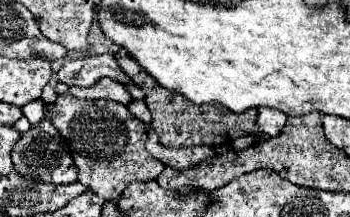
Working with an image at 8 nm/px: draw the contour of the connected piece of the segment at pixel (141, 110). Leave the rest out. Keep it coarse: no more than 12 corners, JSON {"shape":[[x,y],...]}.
{"shape":[[132,100],[128,110],[150,124],[152,114],[144,100]]}

